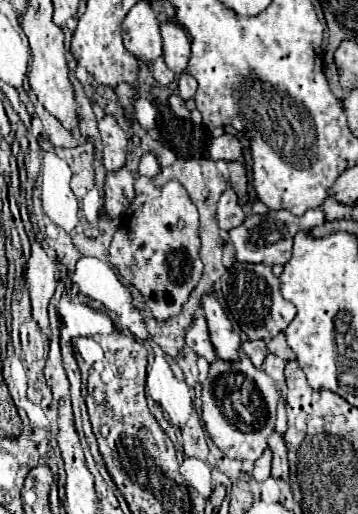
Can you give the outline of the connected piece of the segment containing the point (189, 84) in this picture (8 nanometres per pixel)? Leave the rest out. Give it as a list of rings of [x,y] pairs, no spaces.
[[[184,72],[184,74],[180,76],[178,90],[180,90],[180,96],[182,96],[184,100],[194,98],[194,94],[196,94],[196,90],[198,90],[198,82],[196,82],[188,72]]]

